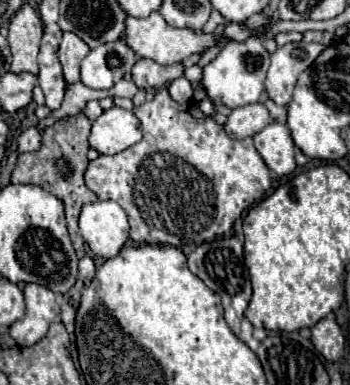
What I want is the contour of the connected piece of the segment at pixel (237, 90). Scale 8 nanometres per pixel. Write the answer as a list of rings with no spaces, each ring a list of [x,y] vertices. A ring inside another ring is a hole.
[[[248,38],[246,42],[228,42],[224,50],[218,54],[216,60],[212,60],[208,66],[204,66],[202,84],[206,88],[206,94],[228,108],[238,108],[246,104],[258,102],[260,94],[264,92],[264,78],[266,70],[270,66],[270,54],[266,52],[260,38]]]

